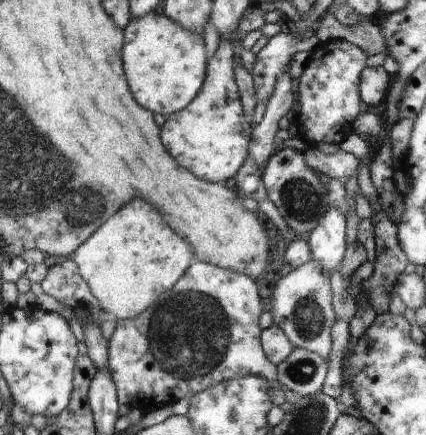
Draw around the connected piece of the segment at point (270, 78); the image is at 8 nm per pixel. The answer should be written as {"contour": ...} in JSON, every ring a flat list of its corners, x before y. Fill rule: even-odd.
{"contour":[[278,33,270,38,264,48,256,54,256,62,251,70,255,98,259,103,270,99,278,82,279,75,283,74,296,53,303,49,315,54,320,46,316,36,305,41,292,33]]}

